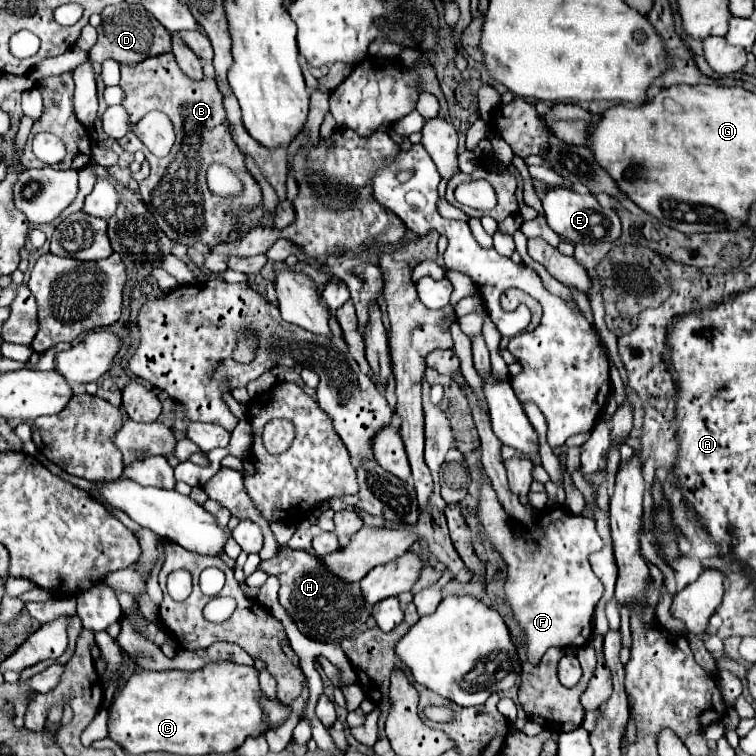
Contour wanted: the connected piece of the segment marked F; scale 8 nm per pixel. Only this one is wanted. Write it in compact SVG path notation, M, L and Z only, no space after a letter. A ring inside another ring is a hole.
M487 473L481 475L481 491L479 491L477 521L479 521L479 525L483 527L483 533L487 535L487 539L489 539L489 543L491 543L493 551L495 551L495 553L501 557L501 561L507 565L505 597L507 597L507 603L509 603L509 607L511 607L511 611L513 611L513 619L515 619L517 625L521 627L521 633L523 633L521 637L523 637L523 641L525 641L525 645L527 645L527 661L537 665L539 659L541 659L541 655L543 655L549 647L581 647L581 645L585 645L585 643L589 641L589 637L593 635L593 629L591 629L591 627L593 627L593 625L591 625L591 623L593 623L593 611L595 611L597 601L599 601L601 595L603 595L603 583L597 579L597 575L593 573L593 569L591 569L591 565L589 565L589 555L601 549L601 537L599 537L597 529L595 529L595 521L593 521L593 519L587 519L587 517L583 517L583 515L573 515L573 513L569 513L569 511L563 509L563 507L553 507L553 509L543 511L543 515L541 515L539 521L537 521L537 527L541 529L541 533L537 533L535 529L523 529L523 527L517 527L515 521L511 519L511 515L509 515L509 513L503 509L503 505L499 503L497 493L493 491L493 485L491 485Z

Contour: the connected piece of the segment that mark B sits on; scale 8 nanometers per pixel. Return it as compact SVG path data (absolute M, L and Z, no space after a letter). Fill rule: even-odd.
M163 53L157 57L147 57L137 65L119 63L121 65L121 83L119 87L125 93L123 107L129 113L129 121L135 125L149 111L163 111L173 127L175 127L175 145L171 147L167 157L153 157L153 153L139 141L135 133L127 133L119 145L129 151L143 151L151 173L147 179L139 183L139 193L153 213L157 225L169 239L175 239L183 245L219 245L233 231L233 213L241 211L241 207L253 207L261 201L261 187L251 177L245 167L245 157L237 151L233 139L229 139L229 127L225 123L223 95L217 95L215 79L191 81L181 73L175 55ZM213 163L221 163L229 167L243 183L243 191L237 197L217 197L207 187L207 169Z

